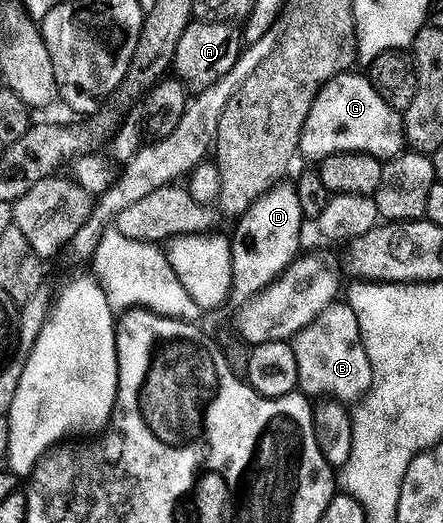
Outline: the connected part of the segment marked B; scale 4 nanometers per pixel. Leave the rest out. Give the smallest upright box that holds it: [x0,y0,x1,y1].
[293,304,375,403]

